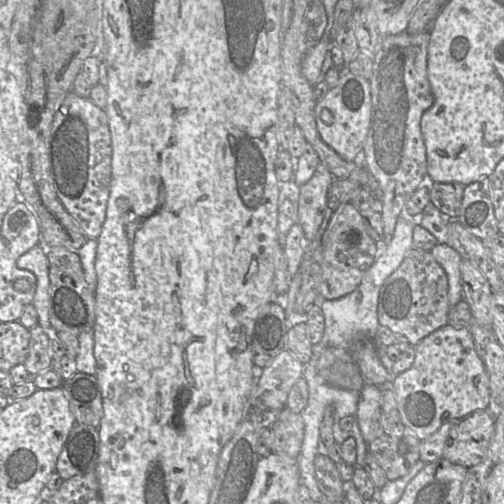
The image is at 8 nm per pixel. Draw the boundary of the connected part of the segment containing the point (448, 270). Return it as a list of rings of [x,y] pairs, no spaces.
[[[446,244],[435,245],[430,253],[447,275],[449,304],[450,307],[454,307],[463,299],[462,278],[460,272],[462,258],[455,249]]]

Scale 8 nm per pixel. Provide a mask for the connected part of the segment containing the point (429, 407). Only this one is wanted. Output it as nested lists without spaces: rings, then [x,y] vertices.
[[[446,324],[423,338],[415,346],[412,366],[403,373],[395,375],[392,383],[402,422],[420,441],[430,437],[442,424],[448,421],[460,421],[475,411],[488,410],[491,405],[489,377],[467,327],[457,329]]]

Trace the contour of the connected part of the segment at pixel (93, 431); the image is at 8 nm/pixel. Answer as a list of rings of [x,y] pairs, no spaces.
[[[75,424],[58,457],[56,472],[63,480],[96,470],[99,432],[95,427]]]

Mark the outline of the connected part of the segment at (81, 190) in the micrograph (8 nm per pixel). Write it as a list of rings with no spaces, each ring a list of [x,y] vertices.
[[[69,92],[51,127],[50,162],[58,197],[88,239],[97,240],[111,193],[112,136],[106,110]]]

